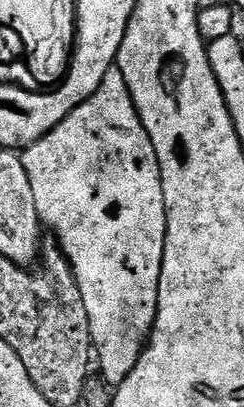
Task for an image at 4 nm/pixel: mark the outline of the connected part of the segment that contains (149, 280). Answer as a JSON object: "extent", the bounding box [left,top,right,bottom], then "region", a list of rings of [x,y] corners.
{"extent":[21,65,166,385],"region":[[[117,65],[108,69],[104,81],[100,81],[100,89],[88,97],[56,129],[52,129],[44,137],[40,137],[35,143],[21,152],[22,164],[32,181],[32,197],[36,197],[36,209],[40,213],[43,224],[54,230],[58,237],[60,249],[70,262],[70,269],[74,272],[74,279],[78,282],[80,293],[84,297],[84,309],[88,309],[88,325],[90,326],[90,341],[93,354],[96,356],[96,367],[102,370],[102,375],[111,385],[123,383],[136,369],[146,344],[150,342],[150,333],[154,329],[156,313],[158,312],[158,290],[160,289],[160,273],[164,261],[164,245],[166,244],[166,206],[164,205],[164,189],[160,177],[160,165],[156,157],[156,149],[148,137],[148,129],[144,129],[144,121],[136,109],[136,105],[130,96],[128,81],[124,81],[124,73],[120,73]]]}

